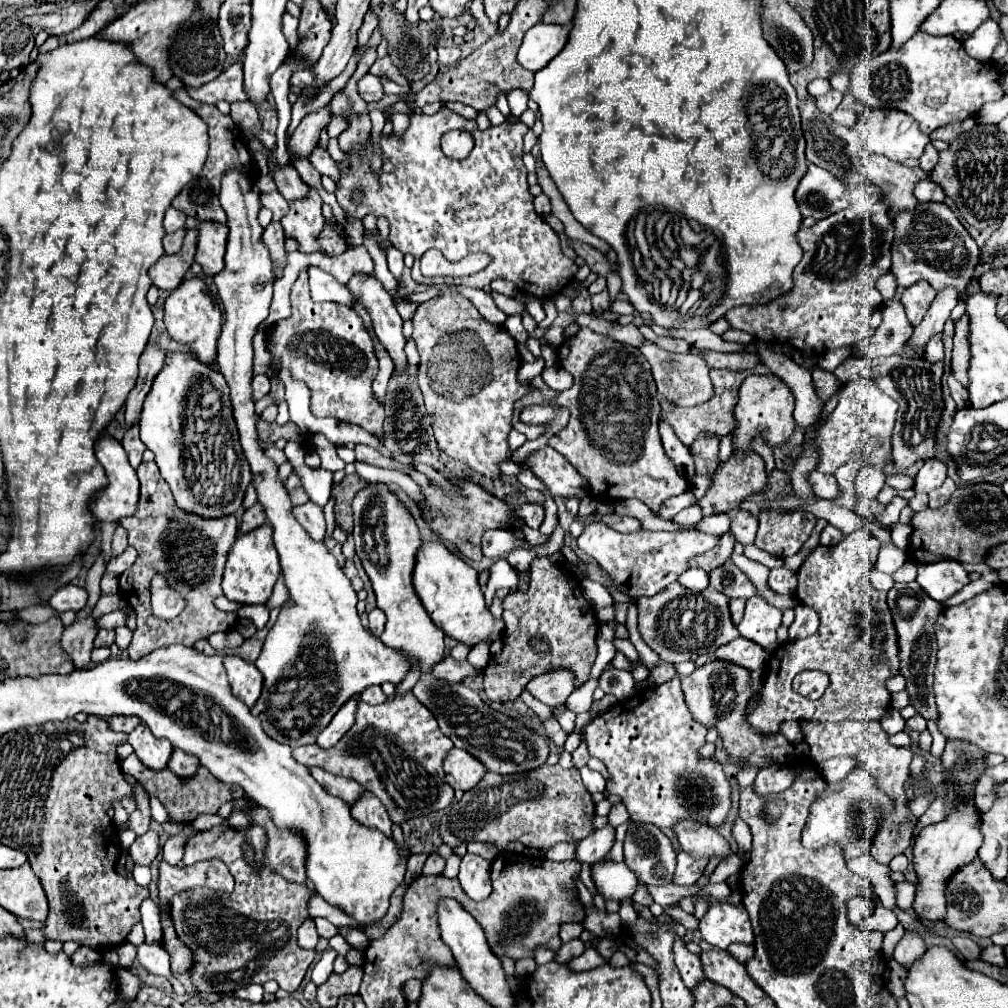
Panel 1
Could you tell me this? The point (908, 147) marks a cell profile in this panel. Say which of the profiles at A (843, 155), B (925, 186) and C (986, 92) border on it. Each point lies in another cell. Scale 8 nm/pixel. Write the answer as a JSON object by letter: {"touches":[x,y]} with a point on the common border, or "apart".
{"A":{"touches":[882,154]},"B":"apart","C":{"touches":[910,115]}}

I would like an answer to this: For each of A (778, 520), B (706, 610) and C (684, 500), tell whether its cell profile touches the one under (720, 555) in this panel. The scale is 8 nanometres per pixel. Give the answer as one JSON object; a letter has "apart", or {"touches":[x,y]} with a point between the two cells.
{"A":"apart","B":"apart","C":"apart"}

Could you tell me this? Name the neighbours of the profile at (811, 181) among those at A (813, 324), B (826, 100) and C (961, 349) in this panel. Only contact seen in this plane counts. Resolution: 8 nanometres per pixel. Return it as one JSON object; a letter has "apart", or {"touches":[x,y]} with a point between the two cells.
{"A":{"touches":[834,212]},"B":"apart","C":"apart"}

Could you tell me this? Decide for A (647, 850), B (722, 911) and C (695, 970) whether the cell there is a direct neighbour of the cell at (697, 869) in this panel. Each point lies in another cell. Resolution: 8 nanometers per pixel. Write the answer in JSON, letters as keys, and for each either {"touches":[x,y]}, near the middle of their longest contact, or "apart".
{"A":{"touches":[675,868]},"B":"apart","C":"apart"}

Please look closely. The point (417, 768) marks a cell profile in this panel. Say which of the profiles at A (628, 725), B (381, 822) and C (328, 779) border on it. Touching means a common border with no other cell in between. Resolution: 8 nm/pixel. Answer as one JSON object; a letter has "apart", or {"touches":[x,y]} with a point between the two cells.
{"A":"apart","B":{"touches":[381,803]},"C":{"touches":[339,775]}}

